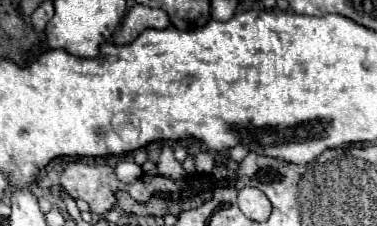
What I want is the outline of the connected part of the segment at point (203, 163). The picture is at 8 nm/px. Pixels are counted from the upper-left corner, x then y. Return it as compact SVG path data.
M199 152L197 156L195 156L195 164L197 164L197 172L211 172L213 170L213 166L215 166L215 160L213 160L213 156L211 156L211 152Z

